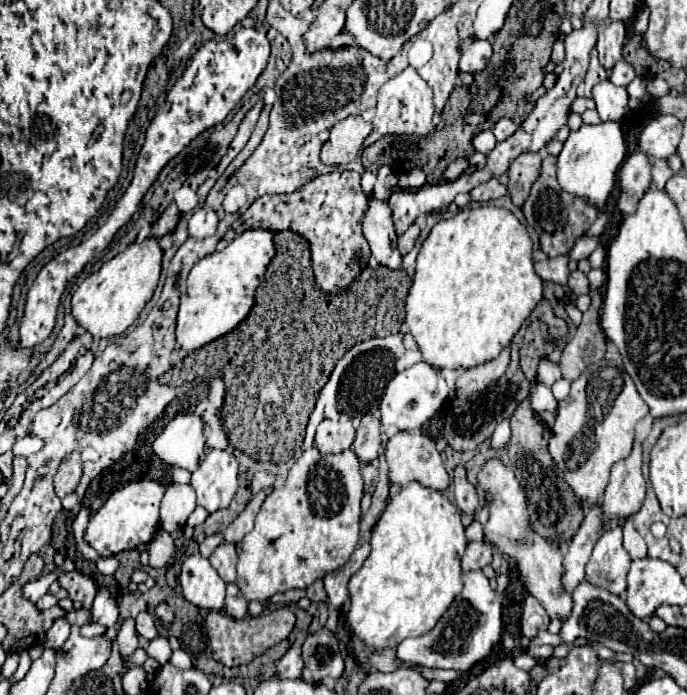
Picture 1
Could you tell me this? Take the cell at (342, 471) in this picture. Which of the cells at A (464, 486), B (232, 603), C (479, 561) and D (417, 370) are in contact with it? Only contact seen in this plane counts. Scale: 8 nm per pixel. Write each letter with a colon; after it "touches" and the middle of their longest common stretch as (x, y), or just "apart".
A: apart
B: touches (241, 592)
C: apart
D: apart

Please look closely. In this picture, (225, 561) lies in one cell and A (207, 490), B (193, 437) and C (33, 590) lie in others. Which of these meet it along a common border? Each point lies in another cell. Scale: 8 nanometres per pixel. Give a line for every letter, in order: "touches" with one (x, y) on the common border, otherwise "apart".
A: apart
B: apart
C: apart

